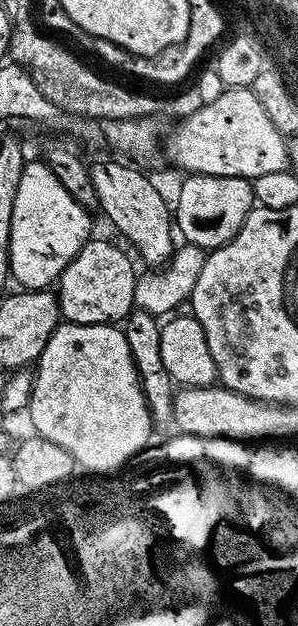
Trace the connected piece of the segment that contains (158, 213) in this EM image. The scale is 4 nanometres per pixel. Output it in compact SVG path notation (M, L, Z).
M97 162L89 166L90 184L97 193L97 206L99 210L109 217L109 222L130 242L131 245L137 246L141 253L141 258L146 262L146 267L161 268L168 262L169 257L175 249L175 226L171 221L171 206L165 203L165 198L161 195L161 190L144 174L144 169L136 165L128 164L124 166L121 162Z

